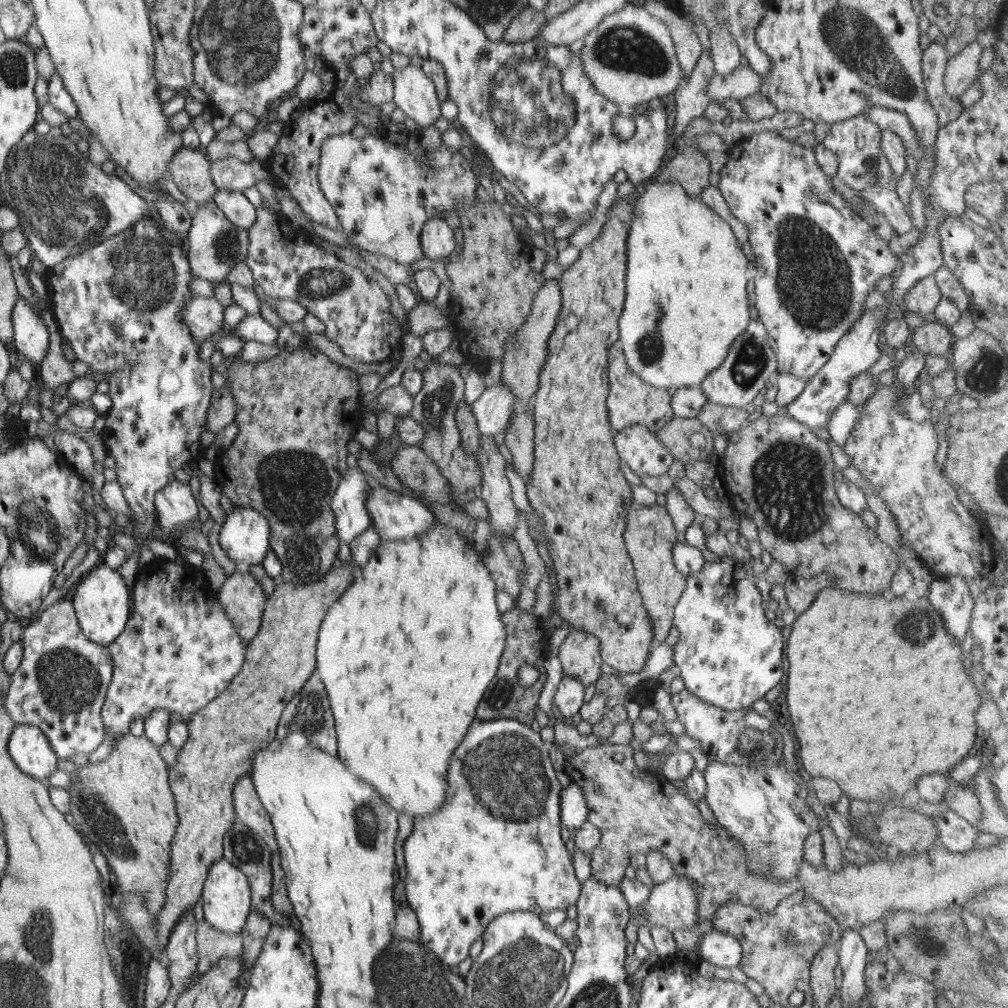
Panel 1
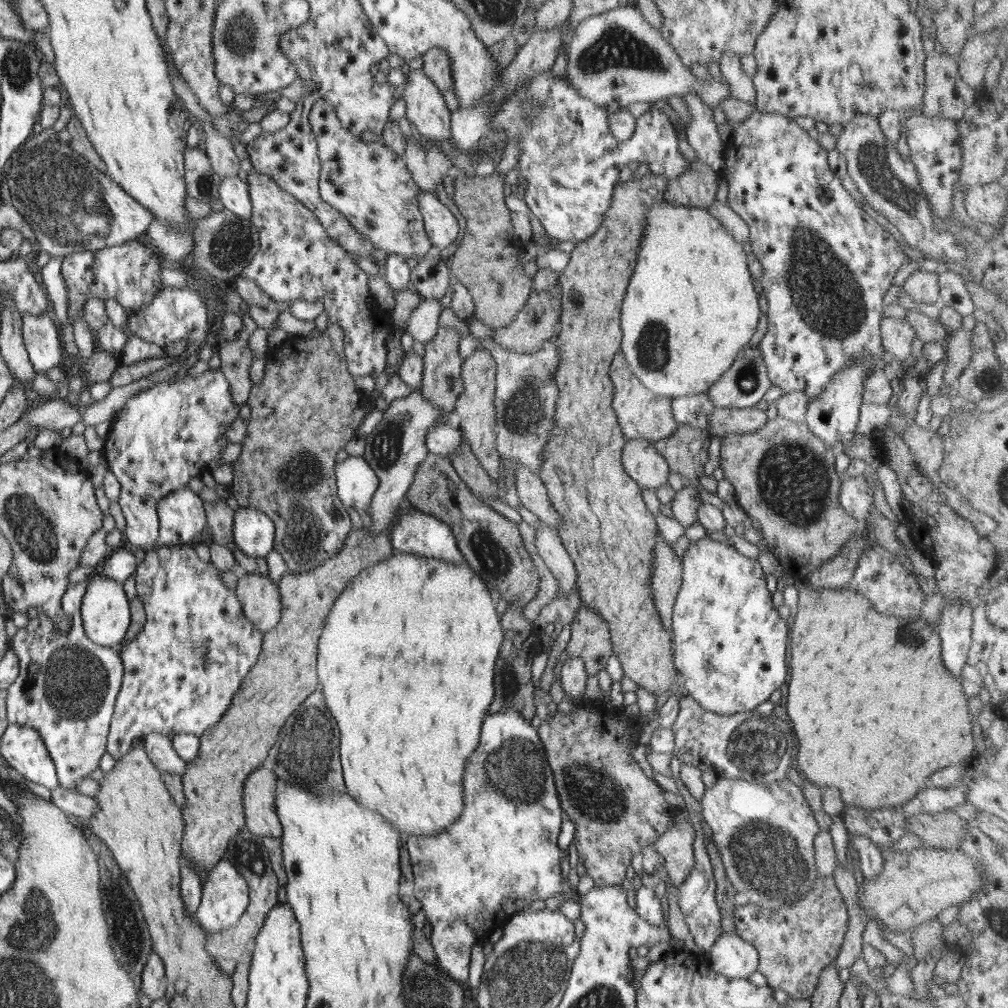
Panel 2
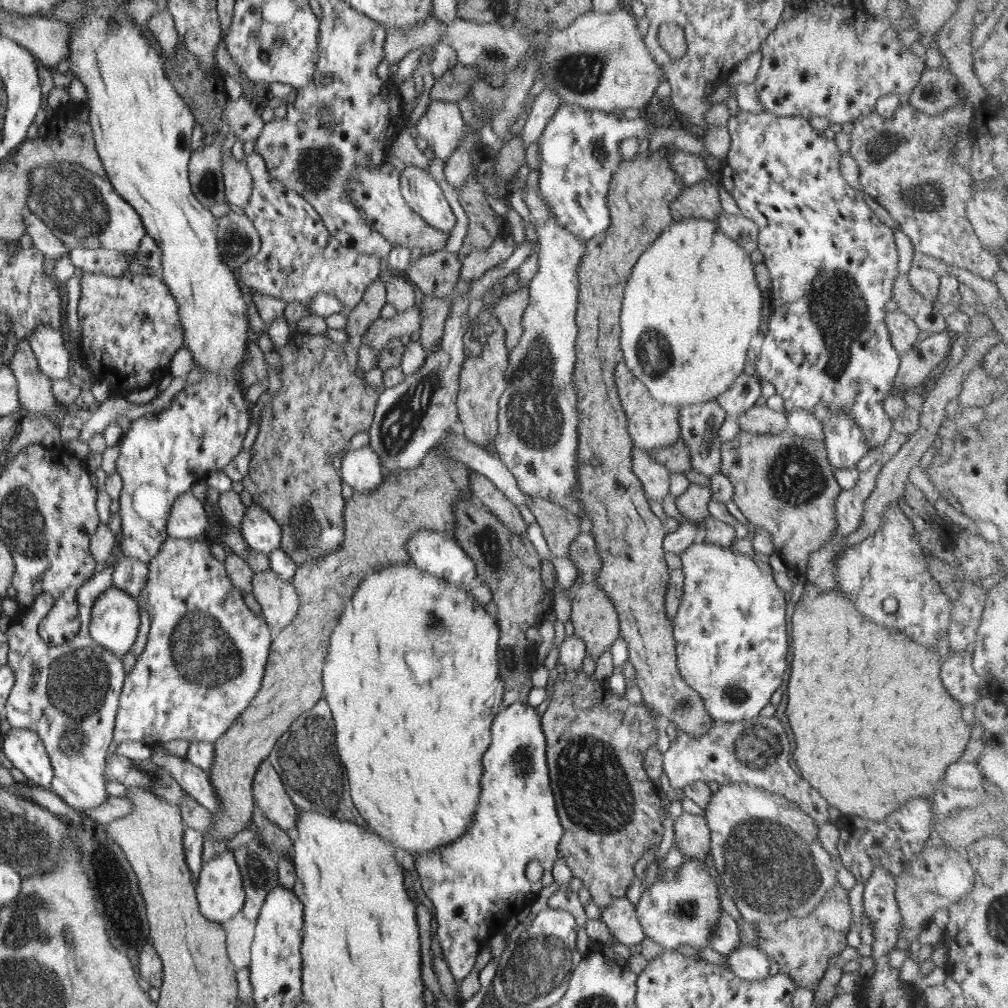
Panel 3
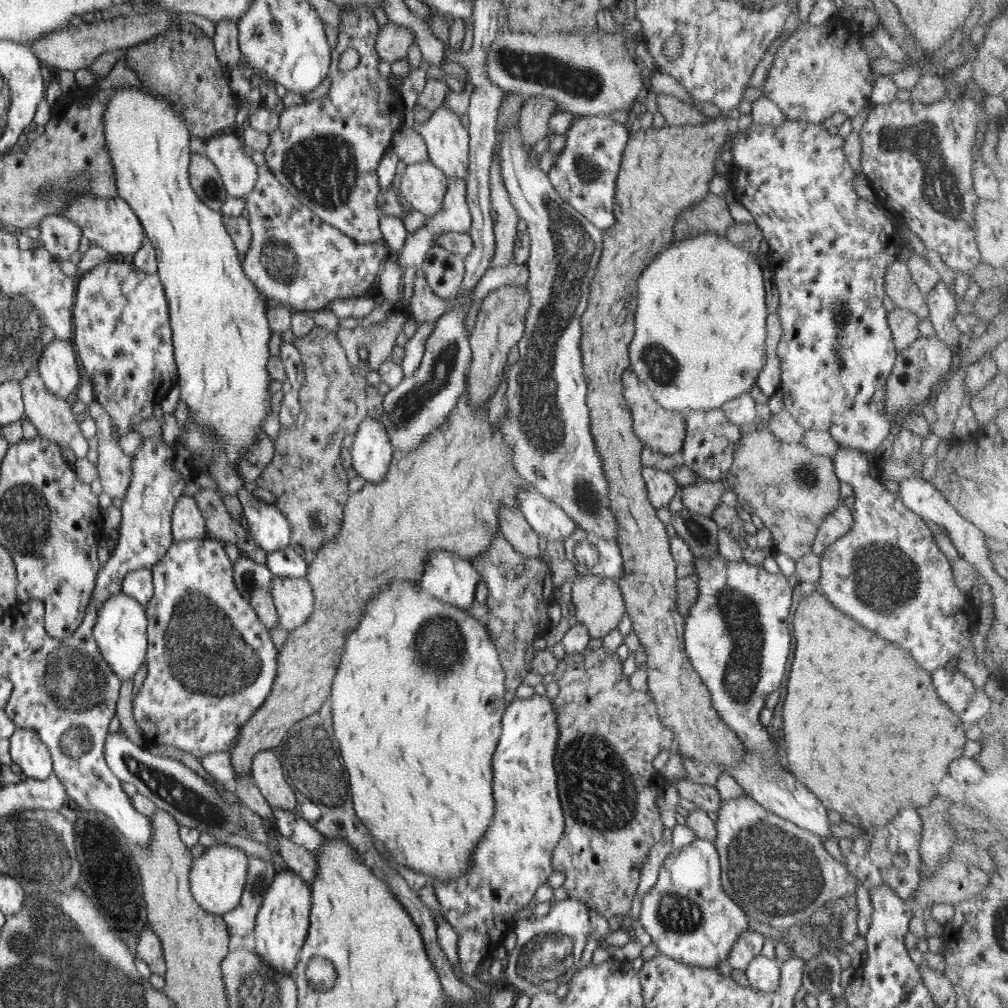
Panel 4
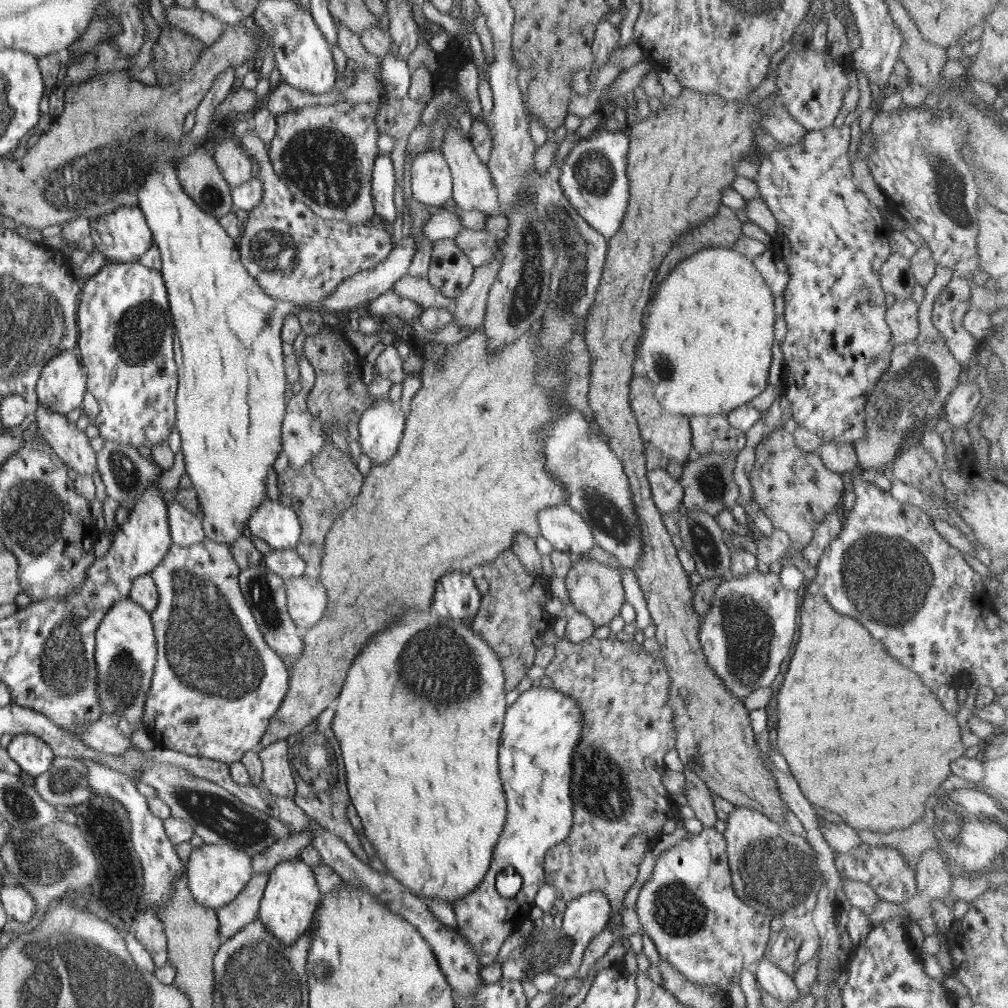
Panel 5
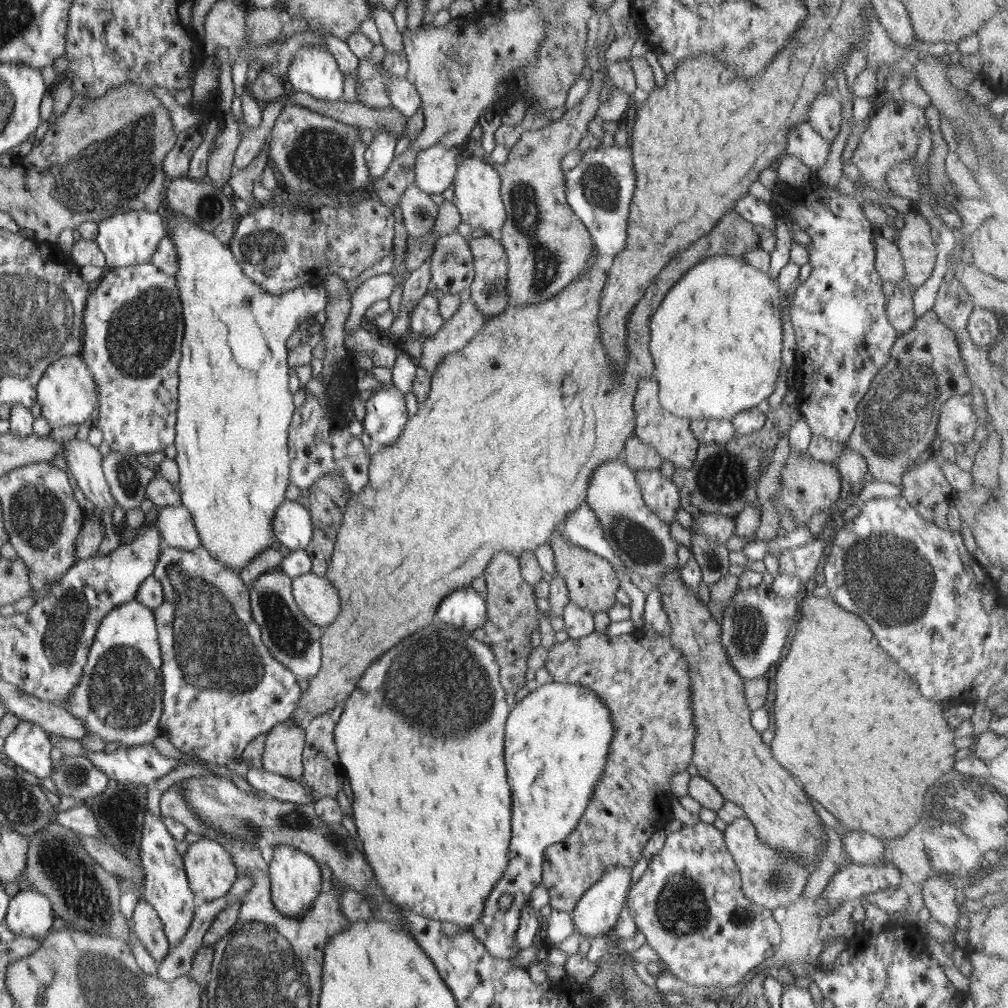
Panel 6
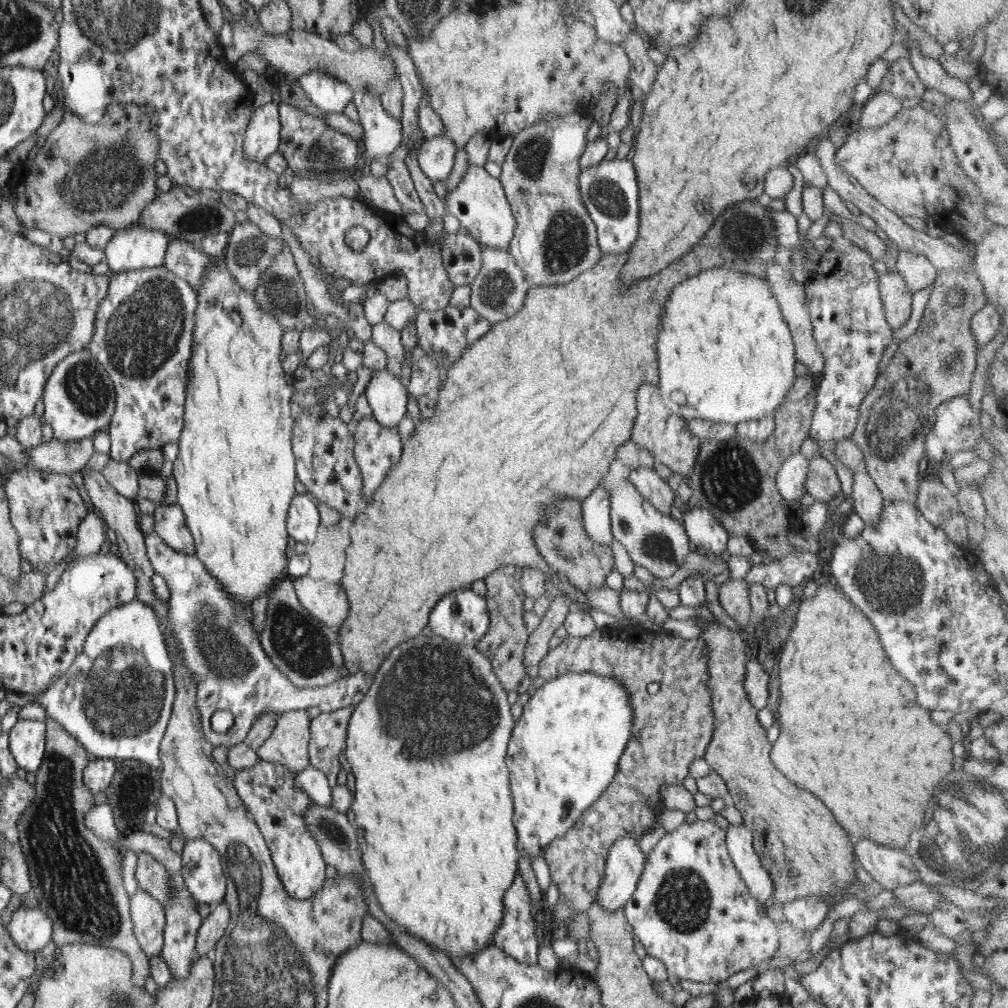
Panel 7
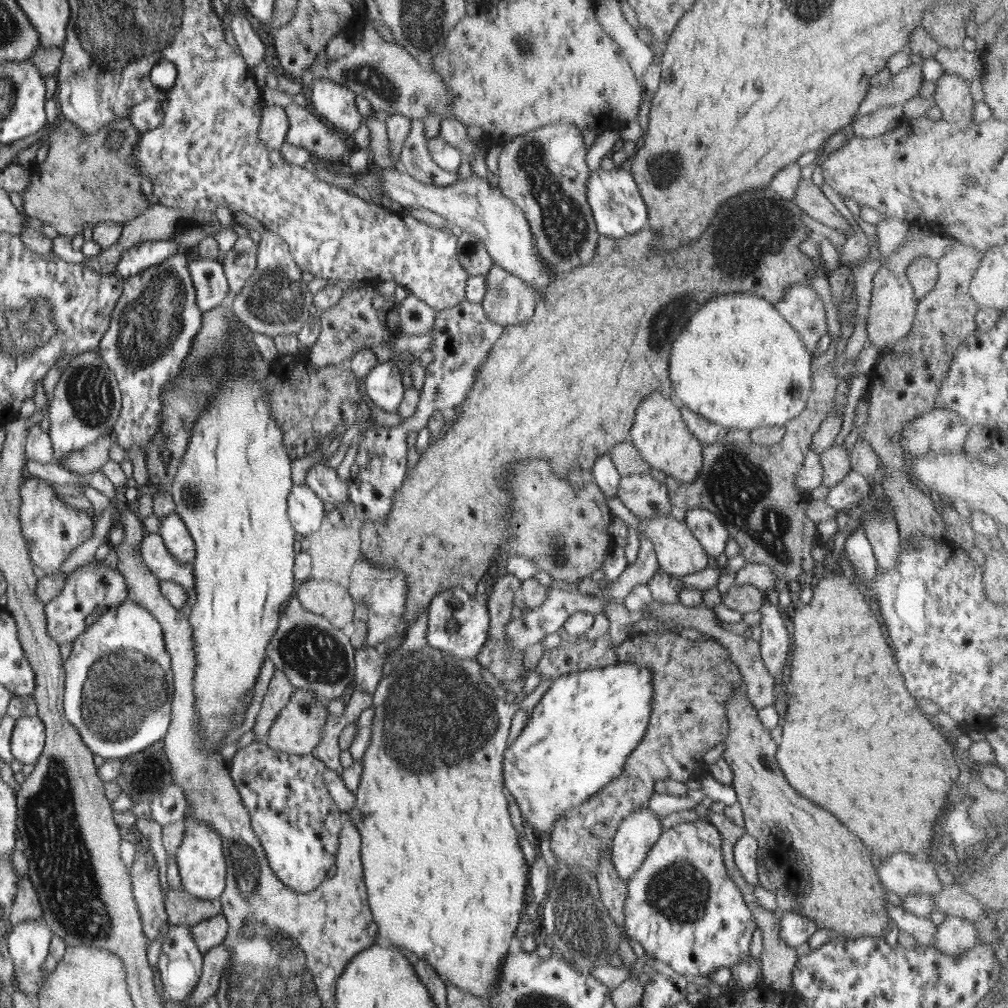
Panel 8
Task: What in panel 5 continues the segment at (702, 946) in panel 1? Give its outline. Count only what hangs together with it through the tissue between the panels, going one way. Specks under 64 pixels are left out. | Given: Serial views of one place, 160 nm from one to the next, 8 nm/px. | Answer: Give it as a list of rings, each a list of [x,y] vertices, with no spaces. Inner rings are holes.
[[[766,956],[752,969],[757,978],[758,987],[764,988],[768,994],[777,998],[780,1003],[791,1004],[801,997],[793,977],[779,966],[776,966]]]

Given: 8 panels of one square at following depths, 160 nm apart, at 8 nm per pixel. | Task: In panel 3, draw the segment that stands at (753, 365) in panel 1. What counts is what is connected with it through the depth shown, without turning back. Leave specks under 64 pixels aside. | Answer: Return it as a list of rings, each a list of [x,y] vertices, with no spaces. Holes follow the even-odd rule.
[[[743,371],[726,392],[719,394],[716,401],[727,414],[739,416],[752,408],[759,398],[761,387],[758,377],[749,376]]]

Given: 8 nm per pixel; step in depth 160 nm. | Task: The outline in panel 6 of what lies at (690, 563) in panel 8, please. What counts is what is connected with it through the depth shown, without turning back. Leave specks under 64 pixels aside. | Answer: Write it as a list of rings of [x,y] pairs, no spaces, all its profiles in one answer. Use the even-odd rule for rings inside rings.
[[[622,458],[603,462],[598,468],[595,468],[591,475],[585,502],[596,513],[599,525],[613,548],[614,554],[622,559],[622,562],[630,571],[638,572],[654,584],[671,566],[677,564],[676,550],[678,550],[679,544],[670,536],[669,523],[663,521],[645,503],[635,473],[636,471],[631,469]]]

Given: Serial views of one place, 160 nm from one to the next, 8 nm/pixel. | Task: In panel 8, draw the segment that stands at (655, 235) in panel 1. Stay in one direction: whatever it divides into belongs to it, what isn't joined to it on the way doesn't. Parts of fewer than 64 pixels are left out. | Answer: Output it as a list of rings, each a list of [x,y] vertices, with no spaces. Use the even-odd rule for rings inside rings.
[[[750,292],[728,294],[732,296],[716,296],[708,300],[694,314],[694,318],[690,318],[678,340],[674,339],[669,356],[669,375],[674,392],[671,398],[706,417],[721,431],[727,428],[754,430],[774,425],[784,427],[807,405],[813,383],[810,366],[814,356],[798,331],[790,326],[770,302]]]

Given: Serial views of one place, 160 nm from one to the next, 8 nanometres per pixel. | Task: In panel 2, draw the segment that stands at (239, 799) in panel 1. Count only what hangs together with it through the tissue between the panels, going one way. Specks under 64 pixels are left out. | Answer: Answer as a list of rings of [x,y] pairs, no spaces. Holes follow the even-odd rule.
[[[266,764],[252,771],[244,782],[245,824],[251,833],[260,837],[280,837],[283,834],[274,799],[276,780],[273,769]]]

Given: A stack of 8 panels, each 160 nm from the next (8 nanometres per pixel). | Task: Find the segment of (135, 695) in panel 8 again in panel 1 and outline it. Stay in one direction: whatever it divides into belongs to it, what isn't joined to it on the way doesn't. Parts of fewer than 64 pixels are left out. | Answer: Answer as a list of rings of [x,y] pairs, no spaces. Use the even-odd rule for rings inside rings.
[[[98,564],[81,577],[71,594],[73,605],[84,633],[100,646],[108,647],[121,636],[130,616],[130,594],[116,569]]]

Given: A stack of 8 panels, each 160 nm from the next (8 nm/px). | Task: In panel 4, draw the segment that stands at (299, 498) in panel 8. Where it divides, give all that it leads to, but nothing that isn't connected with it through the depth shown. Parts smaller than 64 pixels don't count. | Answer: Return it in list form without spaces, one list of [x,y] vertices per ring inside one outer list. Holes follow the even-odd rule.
[[[245,486],[236,495],[243,507],[248,532],[262,550],[271,553],[289,546],[291,524],[276,505],[262,501]]]

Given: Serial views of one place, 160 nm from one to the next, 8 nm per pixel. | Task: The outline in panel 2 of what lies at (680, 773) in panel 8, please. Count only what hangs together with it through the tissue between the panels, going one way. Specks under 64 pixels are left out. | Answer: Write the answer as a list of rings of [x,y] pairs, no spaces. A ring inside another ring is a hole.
[[[603,704],[598,706],[575,707],[568,714],[559,710],[550,713],[550,720],[542,721],[537,733],[541,738],[547,761],[549,762],[558,799],[563,814],[575,826],[573,844],[578,851],[579,864],[583,864],[581,871],[593,878],[596,887],[622,885],[627,878],[628,867],[633,856],[644,846],[652,844],[664,834],[676,816],[679,809],[668,803],[662,793],[662,788],[642,771],[638,762],[630,752],[630,744],[637,743],[641,729],[637,729],[630,718],[626,722],[618,720],[619,708]]]

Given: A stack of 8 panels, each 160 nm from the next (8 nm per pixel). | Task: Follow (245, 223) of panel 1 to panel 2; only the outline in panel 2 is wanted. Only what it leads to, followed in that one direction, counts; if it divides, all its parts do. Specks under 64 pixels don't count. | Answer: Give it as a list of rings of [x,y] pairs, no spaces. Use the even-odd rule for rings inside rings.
[[[228,176],[221,180],[218,208],[230,210],[236,216],[251,219],[252,204],[249,186],[238,176]]]

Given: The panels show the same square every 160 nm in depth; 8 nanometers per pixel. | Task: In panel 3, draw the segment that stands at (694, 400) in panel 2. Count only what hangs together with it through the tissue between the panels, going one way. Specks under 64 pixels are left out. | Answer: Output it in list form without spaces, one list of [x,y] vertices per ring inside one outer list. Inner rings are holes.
[[[714,400],[685,404],[679,409],[681,439],[690,449],[693,470],[704,476],[721,472],[722,443],[718,429],[726,415],[727,412]]]

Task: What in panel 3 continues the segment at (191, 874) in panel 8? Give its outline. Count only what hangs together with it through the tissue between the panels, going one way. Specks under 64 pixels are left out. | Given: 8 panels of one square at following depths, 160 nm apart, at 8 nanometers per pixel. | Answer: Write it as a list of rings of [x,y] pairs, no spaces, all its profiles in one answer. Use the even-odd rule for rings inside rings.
[[[232,850],[219,852],[214,858],[203,862],[195,884],[195,895],[199,911],[212,922],[222,922],[234,918],[245,903],[245,892],[241,872]]]

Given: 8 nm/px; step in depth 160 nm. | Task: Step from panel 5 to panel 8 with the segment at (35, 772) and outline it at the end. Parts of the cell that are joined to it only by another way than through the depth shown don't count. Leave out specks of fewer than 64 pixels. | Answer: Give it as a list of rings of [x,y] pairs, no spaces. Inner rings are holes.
[[[38,715],[20,718],[11,734],[13,758],[24,764],[36,764],[45,748],[45,724]]]

